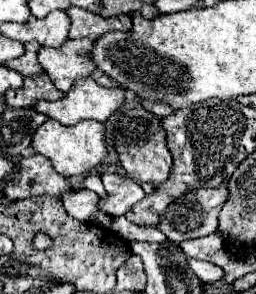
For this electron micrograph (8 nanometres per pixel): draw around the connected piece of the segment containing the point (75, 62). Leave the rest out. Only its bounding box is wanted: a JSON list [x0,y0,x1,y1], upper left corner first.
[38,38,96,92]

